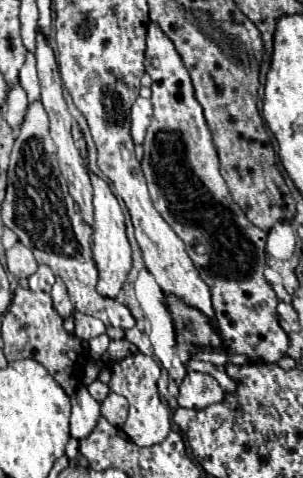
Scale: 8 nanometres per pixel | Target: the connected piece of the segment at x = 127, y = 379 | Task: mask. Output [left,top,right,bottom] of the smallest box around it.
[109,353,171,447]

